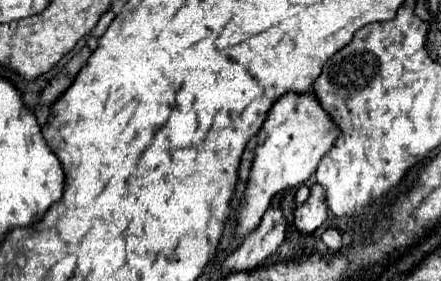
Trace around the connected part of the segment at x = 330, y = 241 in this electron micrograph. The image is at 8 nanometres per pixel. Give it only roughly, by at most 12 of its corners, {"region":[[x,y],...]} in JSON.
{"region":[[330,226],[321,240],[331,253],[342,247],[342,235]]}

